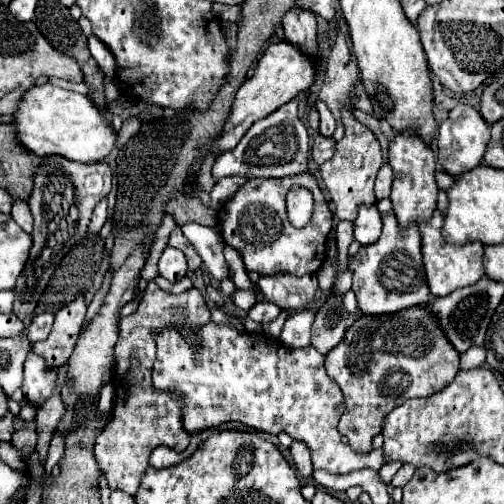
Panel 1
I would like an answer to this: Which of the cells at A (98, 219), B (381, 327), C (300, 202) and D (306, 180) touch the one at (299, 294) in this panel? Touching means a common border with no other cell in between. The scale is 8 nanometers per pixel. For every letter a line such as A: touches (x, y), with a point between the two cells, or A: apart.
A: apart
B: apart
C: apart
D: touches (288, 272)

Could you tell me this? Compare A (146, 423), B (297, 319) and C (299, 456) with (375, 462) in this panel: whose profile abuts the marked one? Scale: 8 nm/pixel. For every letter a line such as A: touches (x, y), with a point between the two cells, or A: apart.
A: touches (167, 391)
B: touches (290, 347)
C: touches (308, 450)

